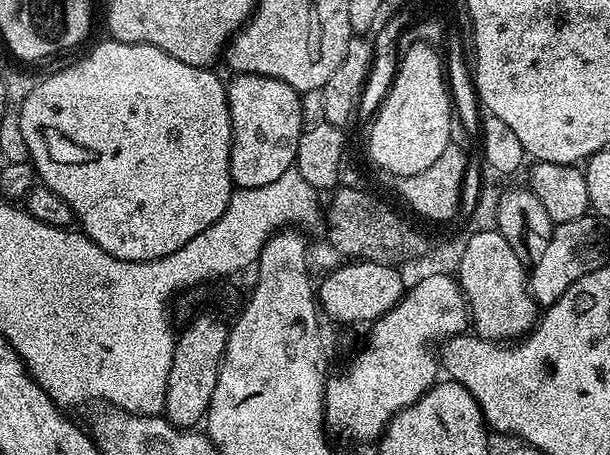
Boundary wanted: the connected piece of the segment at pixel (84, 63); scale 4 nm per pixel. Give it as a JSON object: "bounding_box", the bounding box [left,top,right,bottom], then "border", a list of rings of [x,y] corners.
{"bounding_box":[19,38,234,260],"border":[[[104,38],[89,56],[82,57],[77,64],[46,77],[44,81],[41,79],[36,89],[19,105],[22,138],[26,138],[30,163],[36,169],[39,183],[50,186],[50,190],[54,190],[58,198],[66,198],[84,235],[89,236],[98,246],[102,246],[106,254],[119,260],[157,260],[166,254],[174,254],[178,246],[186,246],[186,242],[190,242],[194,234],[202,234],[206,226],[222,218],[234,191],[230,174],[232,119],[228,109],[228,89],[225,81],[220,81],[212,71],[211,67],[186,66],[186,62],[178,62],[178,58],[149,44],[127,44],[121,40]]]}

